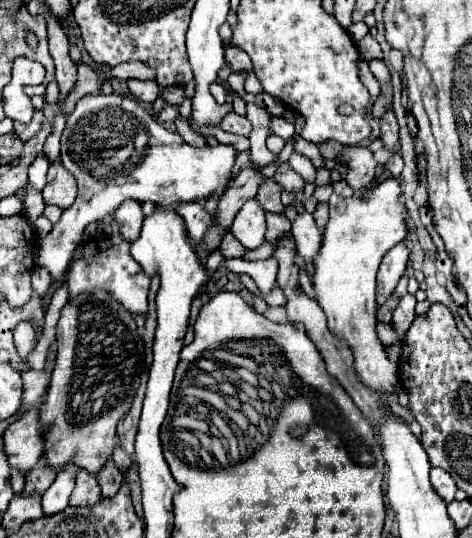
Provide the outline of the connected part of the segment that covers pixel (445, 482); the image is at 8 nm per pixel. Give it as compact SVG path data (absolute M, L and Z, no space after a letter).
M432 468L430 470L430 484L434 488L434 492L444 500L444 502L452 502L454 494L456 494L456 484L452 480L452 476L446 470L440 468Z

